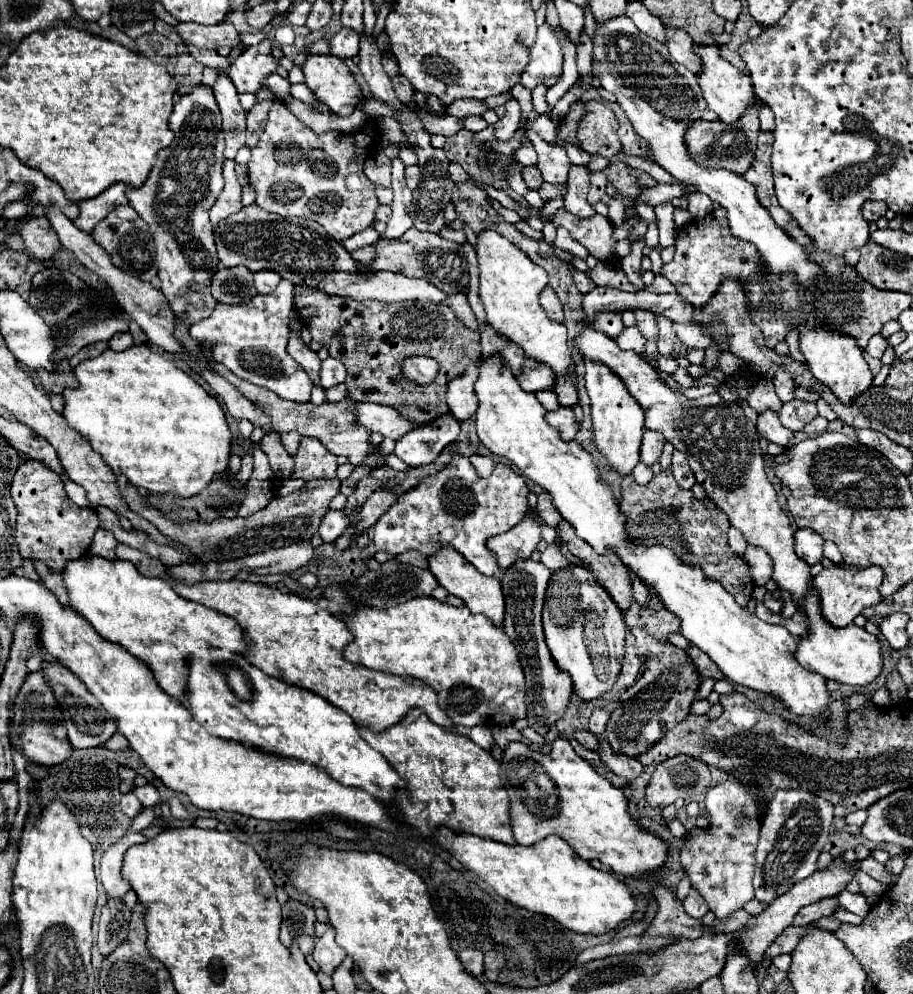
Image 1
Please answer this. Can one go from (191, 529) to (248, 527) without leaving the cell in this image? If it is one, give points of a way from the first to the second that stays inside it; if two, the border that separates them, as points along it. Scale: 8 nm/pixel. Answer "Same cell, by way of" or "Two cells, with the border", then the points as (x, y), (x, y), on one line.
Same cell, by way of (218, 529)

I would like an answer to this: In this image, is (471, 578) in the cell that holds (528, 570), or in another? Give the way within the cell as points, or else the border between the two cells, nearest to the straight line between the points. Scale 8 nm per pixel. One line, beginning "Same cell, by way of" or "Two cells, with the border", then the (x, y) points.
Two cells, with the border (501, 578), (501, 587), (503, 590), (503, 597), (505, 600), (505, 616), (503, 627)

